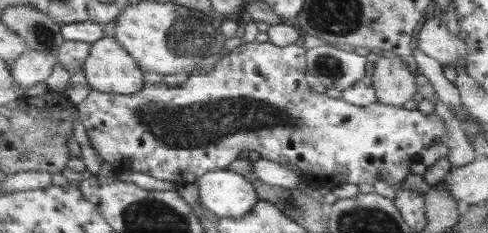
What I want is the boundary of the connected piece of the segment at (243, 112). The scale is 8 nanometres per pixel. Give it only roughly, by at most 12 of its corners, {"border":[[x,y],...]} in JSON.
{"border":[[242,43],[181,86],[92,90],[117,175],[178,184],[245,151],[309,190],[403,182],[436,113],[308,87]]}

